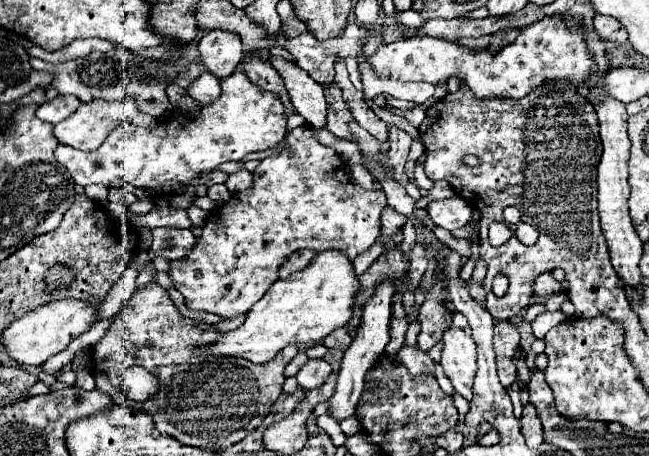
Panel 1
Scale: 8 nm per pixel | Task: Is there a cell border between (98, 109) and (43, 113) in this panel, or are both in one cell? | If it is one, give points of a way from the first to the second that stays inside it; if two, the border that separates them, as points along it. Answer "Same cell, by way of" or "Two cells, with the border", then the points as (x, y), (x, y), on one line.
Two cells, with the border (54, 125), (59, 124), (62, 120), (66, 120), (83, 103)

